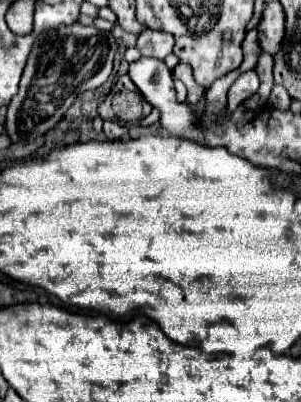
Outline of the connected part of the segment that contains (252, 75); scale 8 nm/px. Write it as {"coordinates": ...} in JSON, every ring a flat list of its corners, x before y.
{"coordinates":[[248,70,244,72,230,88,228,92,228,114,232,114,236,110,236,106,246,100,248,96,252,96,254,92,258,90,258,74,254,70]]}

